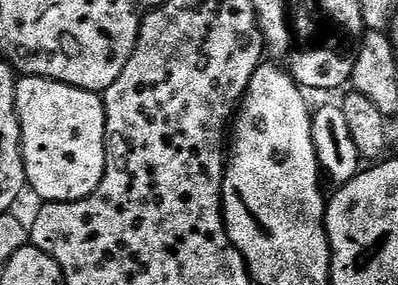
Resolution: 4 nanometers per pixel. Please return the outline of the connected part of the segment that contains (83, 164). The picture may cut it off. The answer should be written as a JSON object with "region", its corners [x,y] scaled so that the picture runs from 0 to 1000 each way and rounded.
{"region":[[[53,267],[40,288],[40,400],[50,435],[50,512],[65,600],[65,649],[111,712],[204,705],[256,642],[266,586],[266,404],[261,344],[196,305],[176,305],[123,270]]]}

